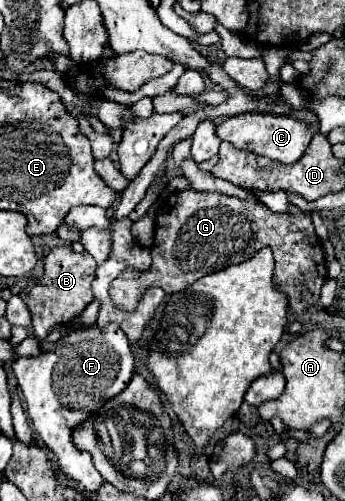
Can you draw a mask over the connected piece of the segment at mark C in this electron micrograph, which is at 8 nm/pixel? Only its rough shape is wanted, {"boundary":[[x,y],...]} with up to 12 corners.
{"boundary":[[249,113],[215,133],[238,149],[285,164],[299,160],[315,123]]}

